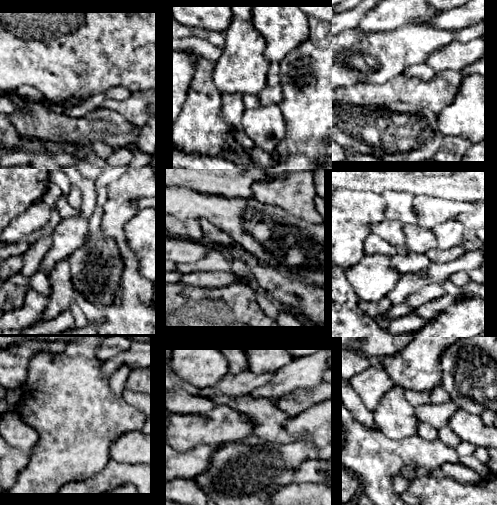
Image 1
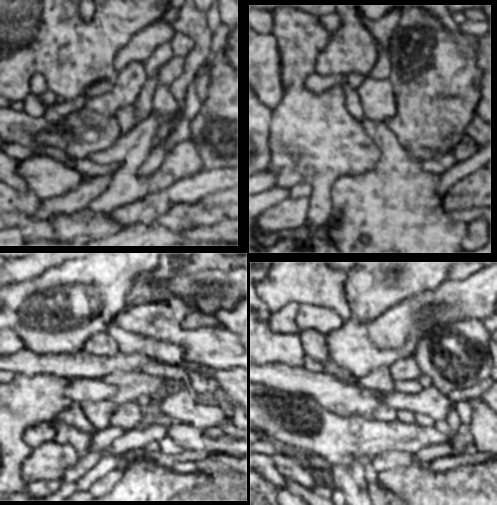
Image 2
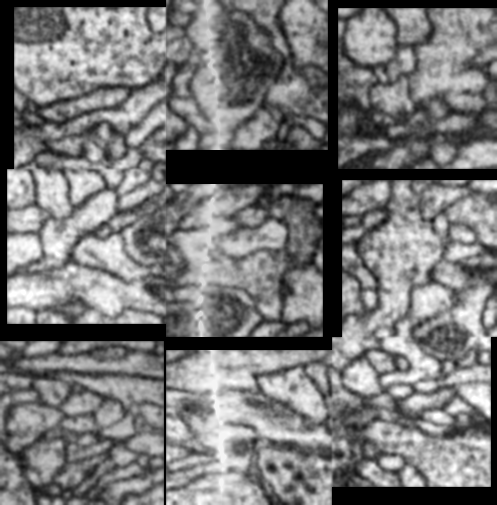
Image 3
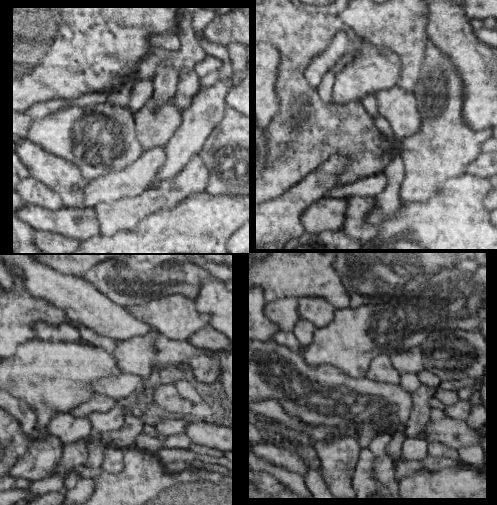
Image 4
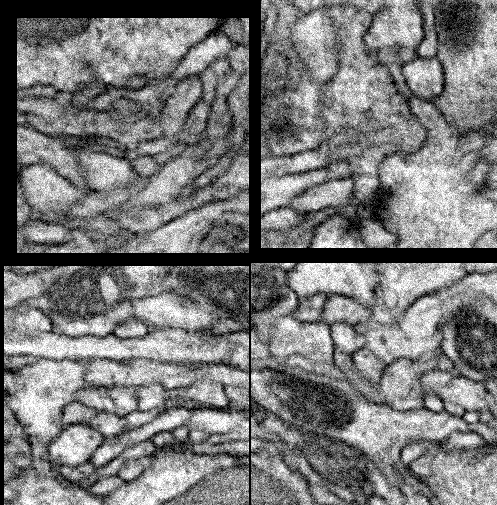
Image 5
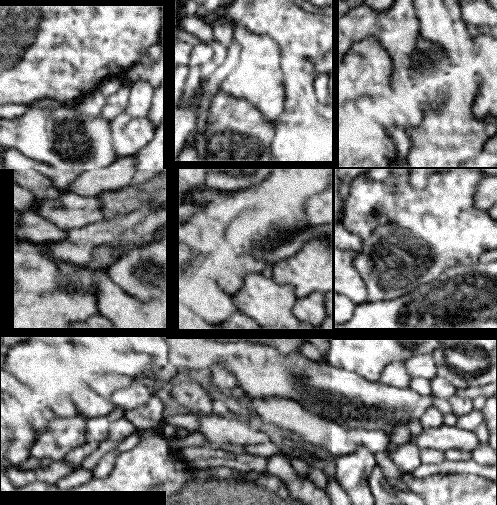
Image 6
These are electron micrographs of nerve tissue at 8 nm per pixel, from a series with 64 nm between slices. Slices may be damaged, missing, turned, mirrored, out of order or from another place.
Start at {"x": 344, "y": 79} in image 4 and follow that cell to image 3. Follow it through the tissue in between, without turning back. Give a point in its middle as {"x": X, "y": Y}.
{"x": 371, "y": 39}

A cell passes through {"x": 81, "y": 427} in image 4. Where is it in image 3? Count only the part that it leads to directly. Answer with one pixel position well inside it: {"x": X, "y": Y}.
{"x": 27, "y": 422}

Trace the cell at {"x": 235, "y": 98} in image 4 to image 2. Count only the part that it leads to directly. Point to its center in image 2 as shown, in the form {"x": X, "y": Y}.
{"x": 255, "y": 60}

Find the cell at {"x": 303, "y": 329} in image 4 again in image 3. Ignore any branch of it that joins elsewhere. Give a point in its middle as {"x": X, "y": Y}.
{"x": 316, "y": 371}

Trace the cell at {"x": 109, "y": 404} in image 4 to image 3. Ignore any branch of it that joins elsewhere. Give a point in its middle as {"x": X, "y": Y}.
{"x": 75, "y": 424}

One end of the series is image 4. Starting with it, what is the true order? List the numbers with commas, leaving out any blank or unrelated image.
4, 6, 2, 5, 1, 3

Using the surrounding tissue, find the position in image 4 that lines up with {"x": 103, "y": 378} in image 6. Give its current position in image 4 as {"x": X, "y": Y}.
{"x": 82, "y": 401}

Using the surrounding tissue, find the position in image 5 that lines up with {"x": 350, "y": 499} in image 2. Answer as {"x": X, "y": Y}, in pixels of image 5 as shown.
{"x": 379, "y": 488}

